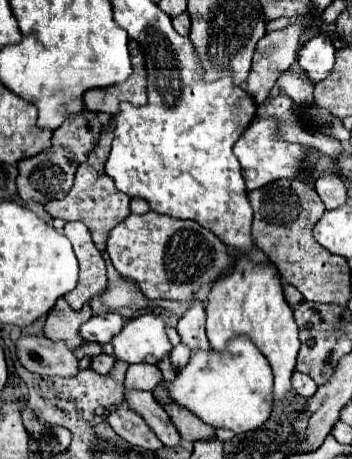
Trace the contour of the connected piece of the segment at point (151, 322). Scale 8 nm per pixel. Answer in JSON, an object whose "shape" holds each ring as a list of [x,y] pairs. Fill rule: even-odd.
{"shape":[[[147,313],[123,323],[123,329],[111,339],[115,357],[125,363],[157,363],[171,351],[165,323]]]}

